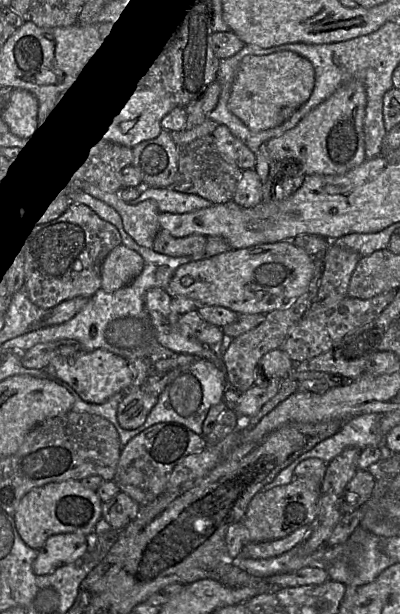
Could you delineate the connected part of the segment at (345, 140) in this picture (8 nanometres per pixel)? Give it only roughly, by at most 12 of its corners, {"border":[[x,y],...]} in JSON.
{"border":[[340,86],[266,142],[304,175],[343,175],[365,157],[367,96]]}

